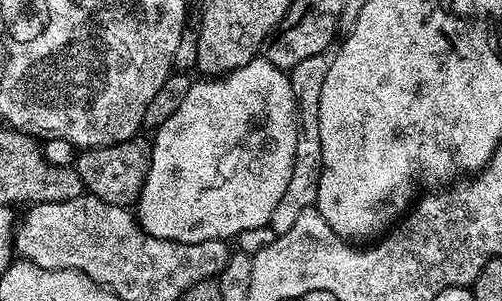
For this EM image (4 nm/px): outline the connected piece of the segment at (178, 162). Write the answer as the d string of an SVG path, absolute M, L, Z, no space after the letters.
M259 57L248 61L248 65L244 65L240 69L229 71L227 75L206 77L201 81L203 83L191 82L188 93L185 94L184 101L180 102L180 107L176 109L176 113L172 114L172 117L169 117L153 132L148 177L144 181L144 189L138 195L136 204L138 226L152 237L164 241L176 241L177 243L195 243L196 241L212 241L213 239L230 241L240 233L244 233L244 229L265 227L269 224L272 212L276 210L276 204L279 203L280 197L284 197L284 189L288 189L288 181L292 177L292 165L296 157L298 106L292 93L289 74L283 68L269 63L265 57Z

